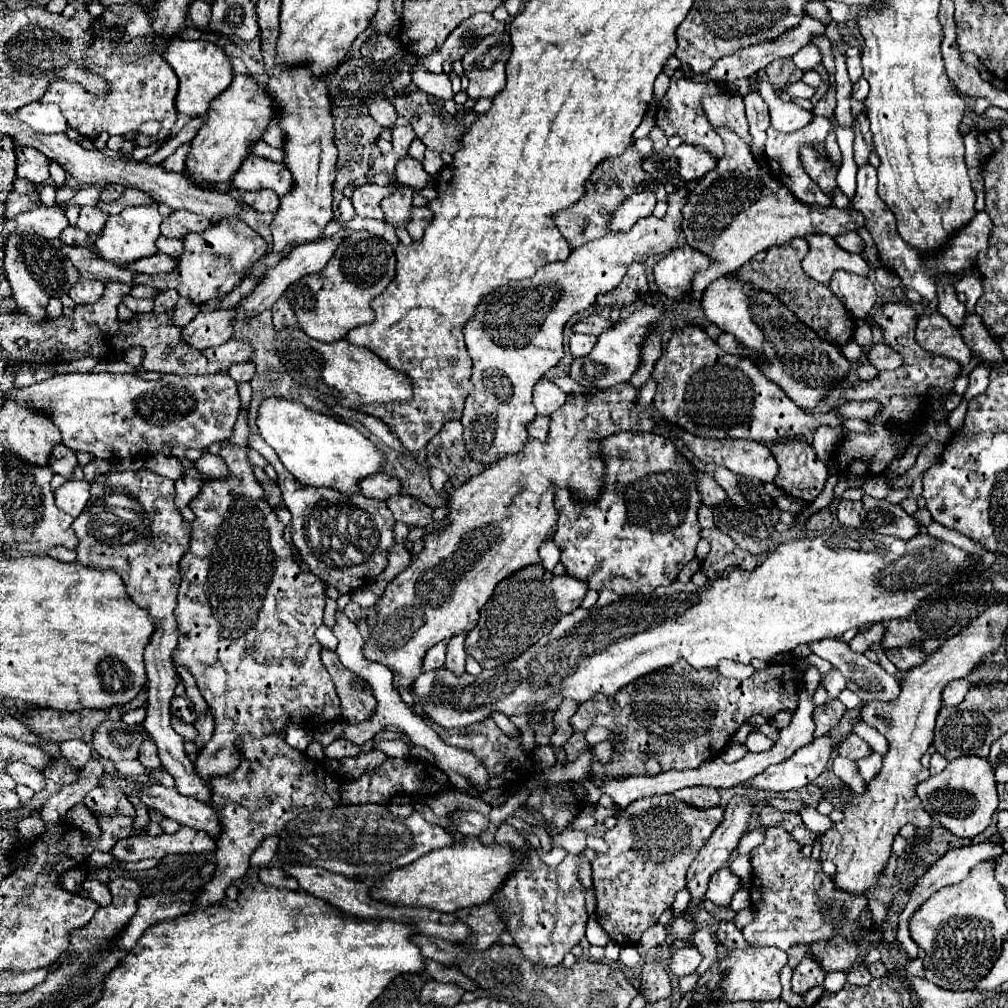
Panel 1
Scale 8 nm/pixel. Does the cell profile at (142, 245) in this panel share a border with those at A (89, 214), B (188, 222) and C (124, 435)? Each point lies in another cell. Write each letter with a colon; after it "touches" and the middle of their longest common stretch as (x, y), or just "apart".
A: touches (104, 225)
B: touches (159, 227)
C: apart

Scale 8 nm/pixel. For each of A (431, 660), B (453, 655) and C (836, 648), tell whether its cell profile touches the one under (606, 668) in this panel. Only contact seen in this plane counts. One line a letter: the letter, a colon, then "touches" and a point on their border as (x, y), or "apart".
A: touches (432, 670)
B: touches (453, 672)
C: touches (824, 639)

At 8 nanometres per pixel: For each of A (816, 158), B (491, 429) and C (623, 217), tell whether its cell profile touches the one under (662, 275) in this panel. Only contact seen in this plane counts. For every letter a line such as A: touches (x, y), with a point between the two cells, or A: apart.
A: apart
B: touches (669, 250)
C: apart

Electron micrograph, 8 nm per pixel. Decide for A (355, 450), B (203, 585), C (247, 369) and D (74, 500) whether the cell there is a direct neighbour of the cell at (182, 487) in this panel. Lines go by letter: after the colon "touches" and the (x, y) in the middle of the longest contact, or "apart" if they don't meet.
A: apart
B: touches (196, 495)
C: apart
D: apart

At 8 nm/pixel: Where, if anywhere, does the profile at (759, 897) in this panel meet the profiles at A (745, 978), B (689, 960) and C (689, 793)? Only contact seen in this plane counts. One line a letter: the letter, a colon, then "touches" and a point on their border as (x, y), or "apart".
A: touches (769, 946)
B: apart
C: apart

